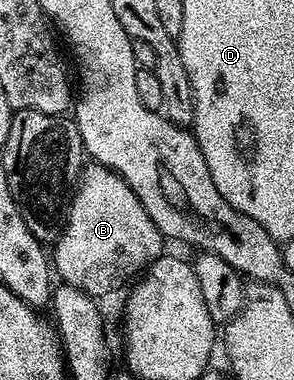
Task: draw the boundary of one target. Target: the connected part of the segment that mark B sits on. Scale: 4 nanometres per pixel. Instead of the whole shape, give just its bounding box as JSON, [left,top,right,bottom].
[51,164,163,300]

